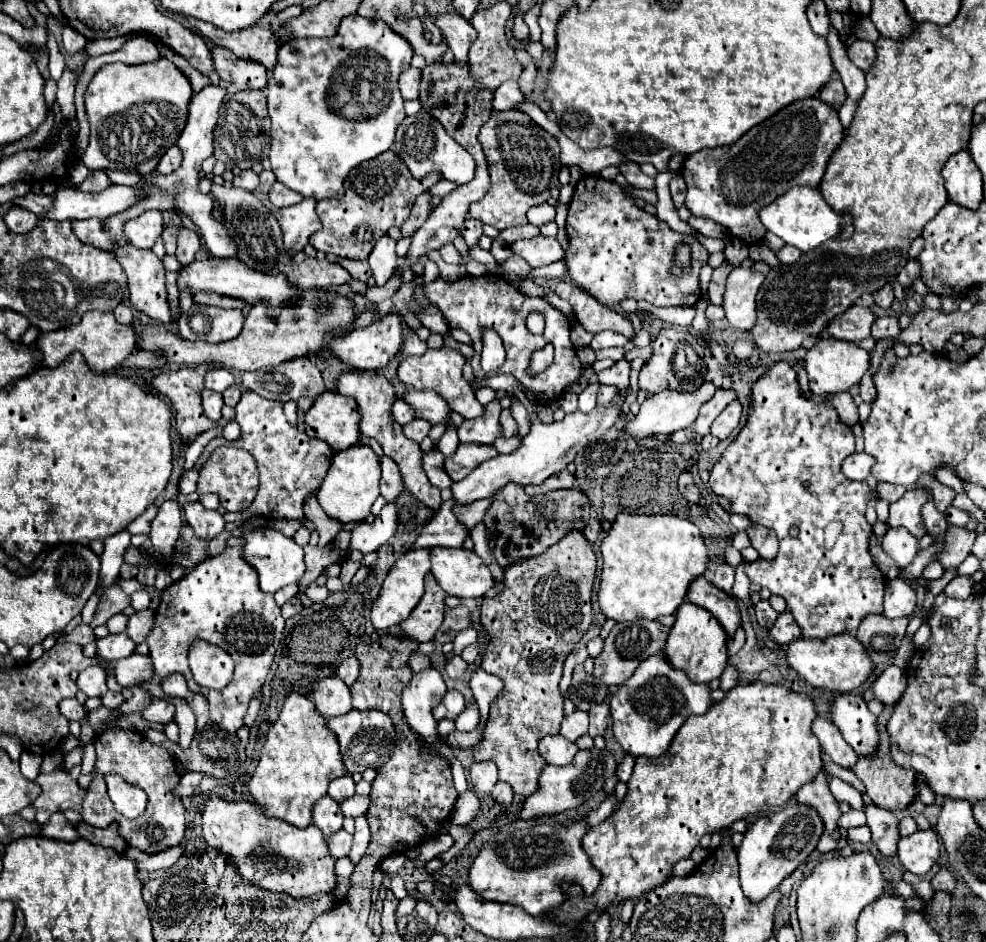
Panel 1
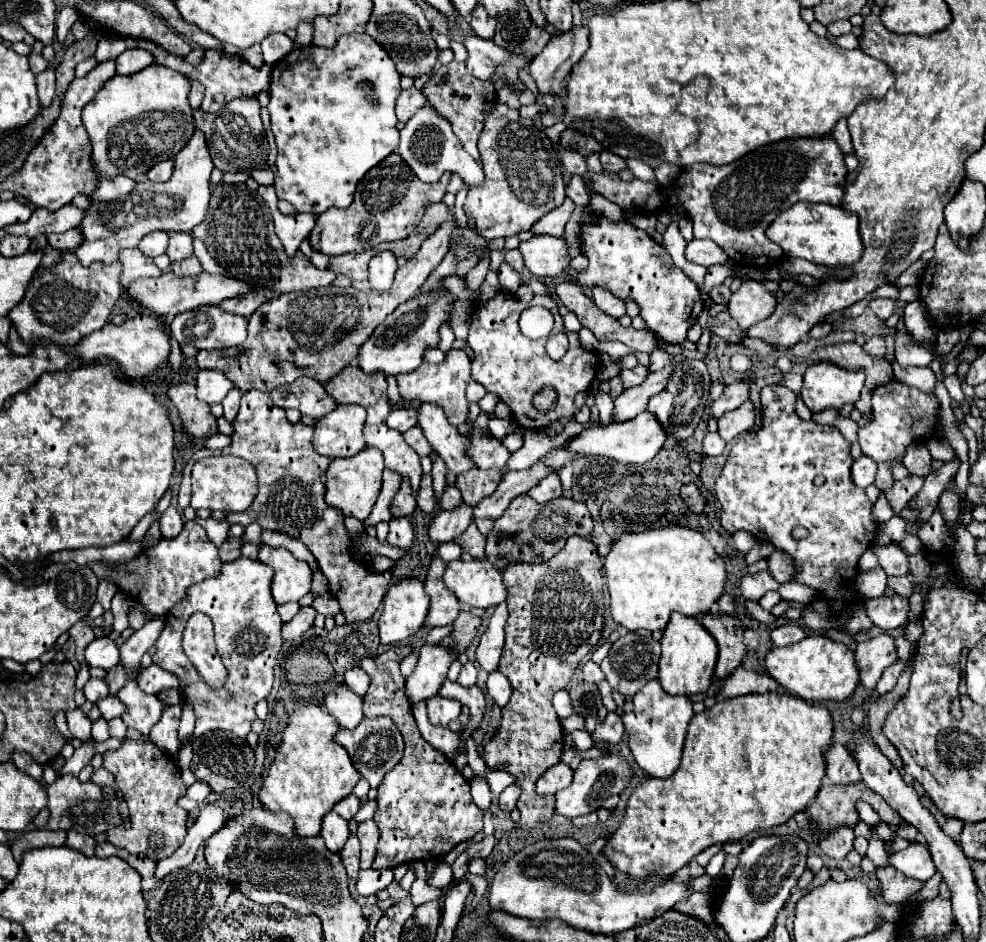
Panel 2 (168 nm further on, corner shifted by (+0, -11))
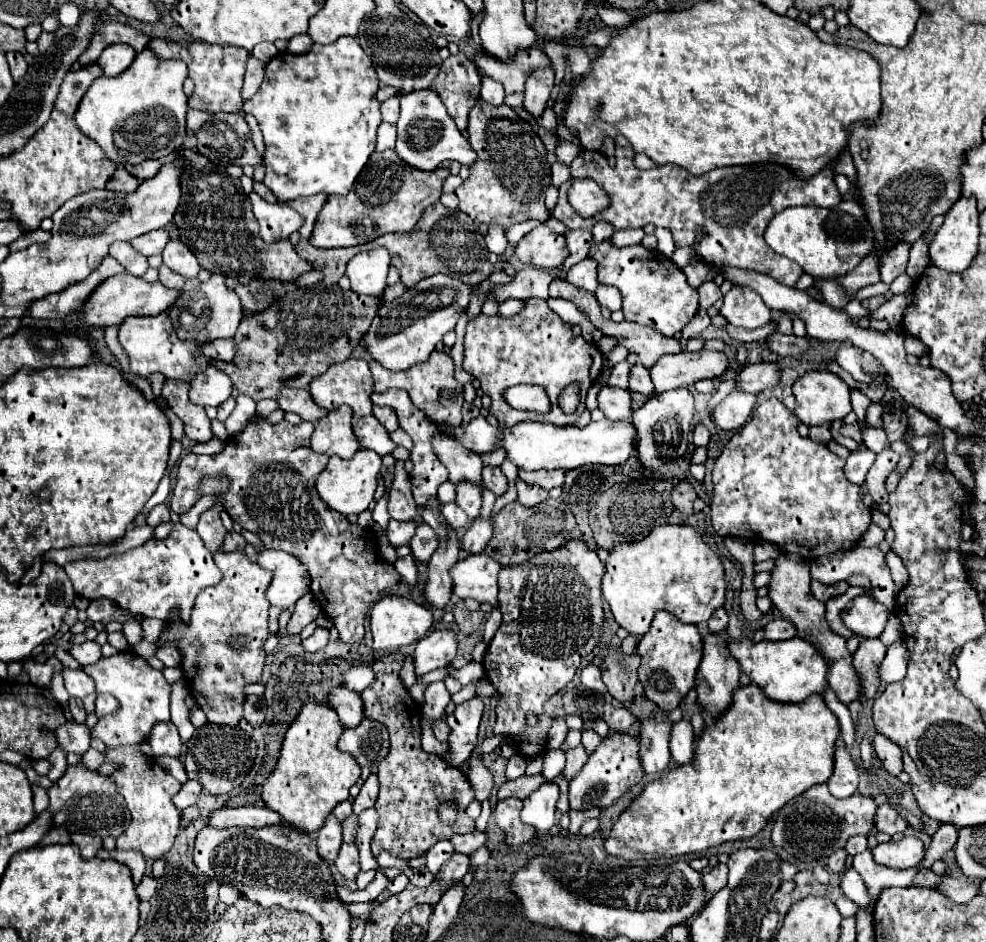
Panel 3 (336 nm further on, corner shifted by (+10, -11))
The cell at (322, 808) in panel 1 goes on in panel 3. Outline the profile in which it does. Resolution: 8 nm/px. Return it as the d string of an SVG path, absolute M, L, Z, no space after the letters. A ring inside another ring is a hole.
M330 814L326 818L326 824L318 830L318 854L326 860L326 862L334 862L338 856L338 850L342 846L342 826L340 822L334 818L334 814Z

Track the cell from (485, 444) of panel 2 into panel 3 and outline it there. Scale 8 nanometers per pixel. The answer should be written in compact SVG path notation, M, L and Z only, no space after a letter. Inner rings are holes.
M484 466L484 470L482 470L482 480L484 480L484 484L496 494L496 498L500 498L502 494L506 494L506 490L508 490L508 480L506 480L506 476L502 474L500 468Z

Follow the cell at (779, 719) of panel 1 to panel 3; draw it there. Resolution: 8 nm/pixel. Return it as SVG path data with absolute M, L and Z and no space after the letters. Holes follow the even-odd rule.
M748 684L748 686L742 686L734 692L734 702L732 706L728 708L728 712L712 722L710 726L704 728L700 740L698 740L698 748L696 748L696 756L694 756L694 762L692 764L684 764L684 766L678 766L674 770L670 770L668 774L664 774L660 780L656 782L650 782L644 792L630 804L630 808L620 814L620 818L614 822L612 826L612 832L610 832L610 838L606 840L606 850L610 854L618 854L622 856L622 846L628 846L640 854L660 854L662 856L668 856L668 858L674 858L674 856L684 856L684 854L696 854L696 852L704 852L712 846L720 846L722 842L730 842L730 840L738 840L738 838L750 838L750 836L756 836L764 826L766 822L770 820L770 816L774 812L778 812L788 800L792 800L794 796L802 794L804 790L812 788L814 784L824 784L832 772L834 772L834 746L836 746L836 740L838 740L838 734L840 734L840 724L838 724L838 718L832 714L832 710L826 706L826 702L822 700L820 694L812 694L810 698L806 698L806 702L798 702L798 704L790 704L790 702L774 702L770 698L764 696L764 692L756 686L756 684Z

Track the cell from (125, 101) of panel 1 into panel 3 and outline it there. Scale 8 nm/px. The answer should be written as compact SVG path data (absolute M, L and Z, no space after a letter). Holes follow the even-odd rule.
M144 48L136 54L134 62L126 68L124 74L118 74L114 78L100 76L92 82L88 92L84 94L78 112L74 116L78 128L100 144L102 150L106 150L106 156L114 164L138 164L146 158L164 158L172 152L176 152L186 138L186 112L188 112L188 98L182 90L182 84L188 76L186 64L182 60L162 60L158 58L150 48Z

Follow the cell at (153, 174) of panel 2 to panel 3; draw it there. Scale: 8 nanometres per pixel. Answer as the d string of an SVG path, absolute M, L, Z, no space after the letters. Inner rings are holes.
M144 160L144 162L140 162L140 164L124 164L124 168L132 174L132 176L136 176L136 178L140 178L140 180L148 180L148 178L154 178L156 174L158 174L158 170L160 170L160 162L158 160Z

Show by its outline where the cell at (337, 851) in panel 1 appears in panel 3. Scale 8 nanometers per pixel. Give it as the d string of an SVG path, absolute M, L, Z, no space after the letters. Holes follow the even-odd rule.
M342 844L338 858L336 858L336 868L346 880L356 880L360 872L360 860L358 860L358 846L356 844Z

